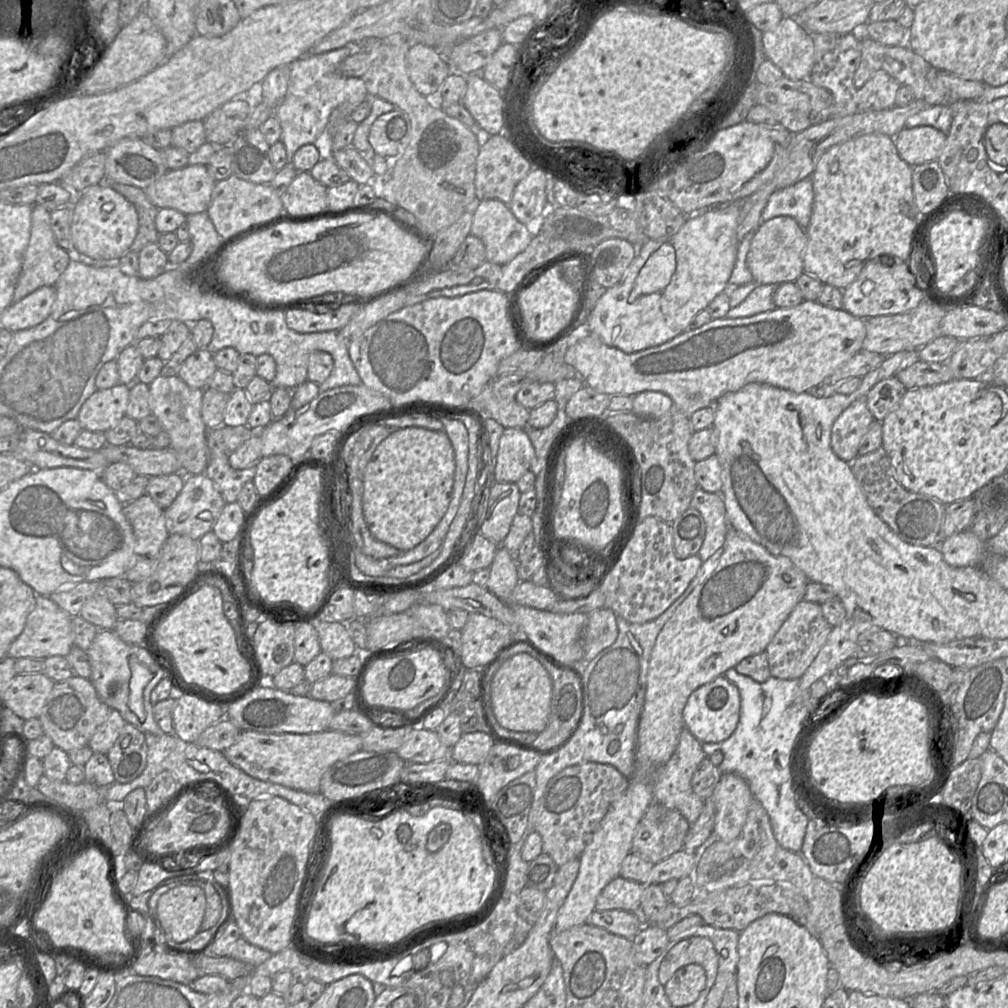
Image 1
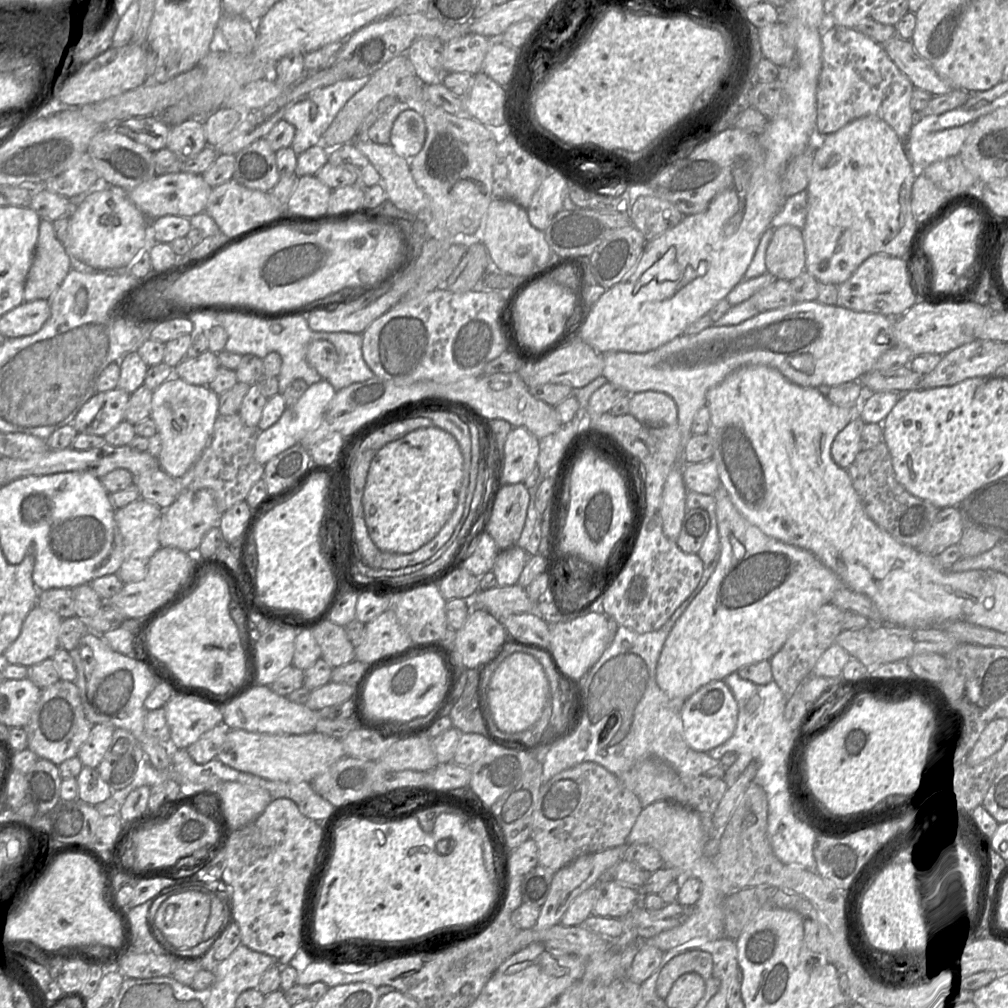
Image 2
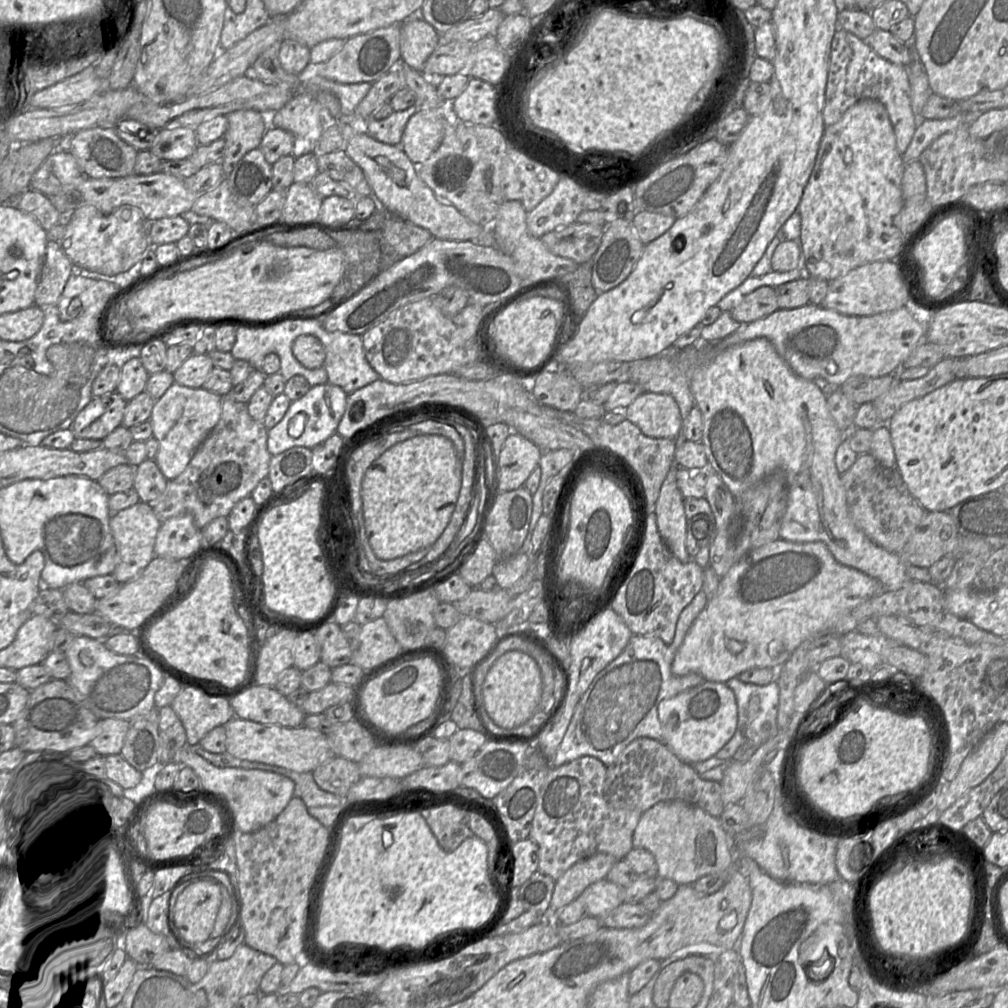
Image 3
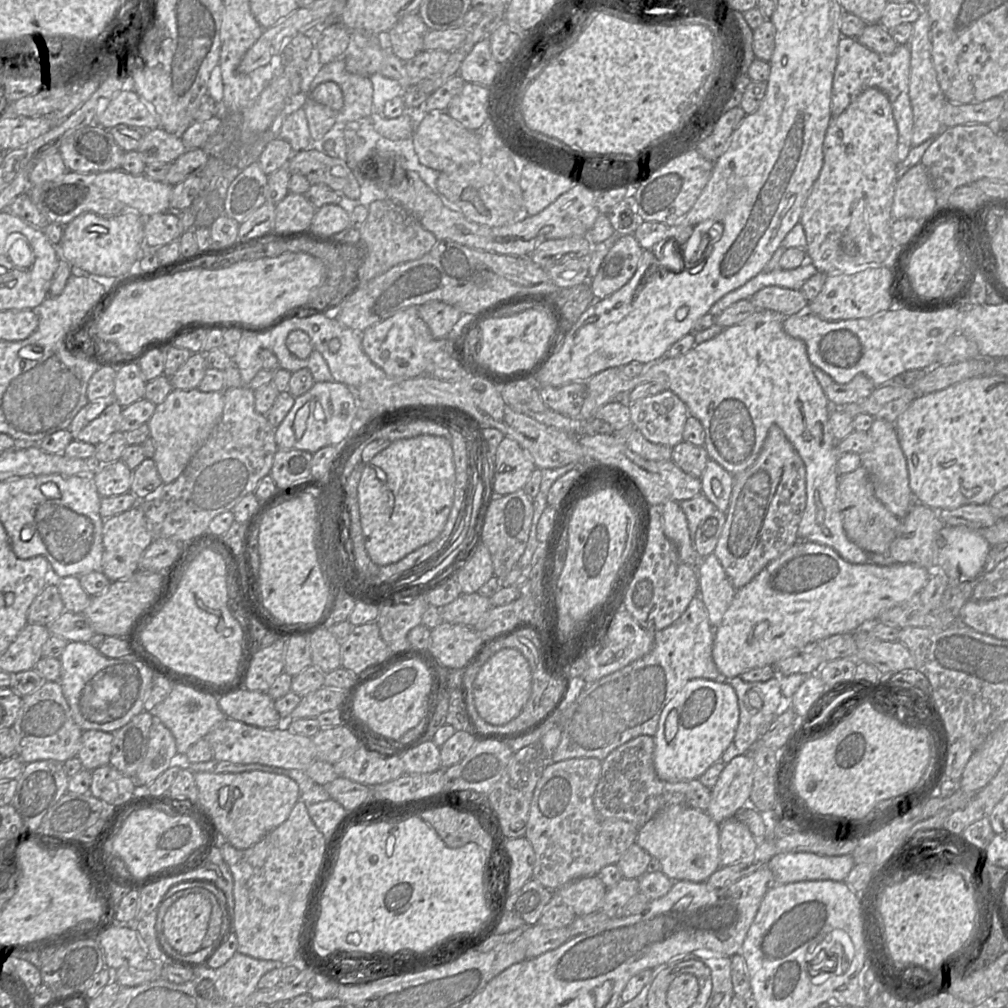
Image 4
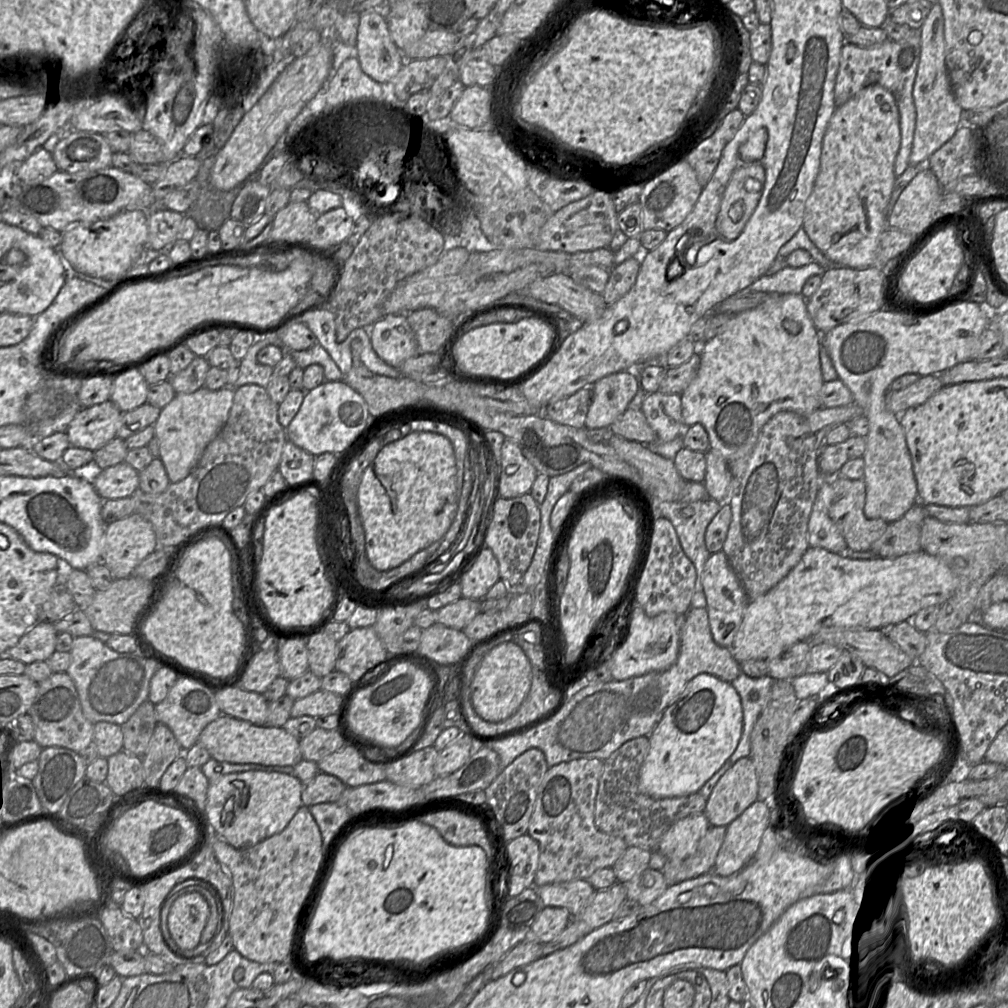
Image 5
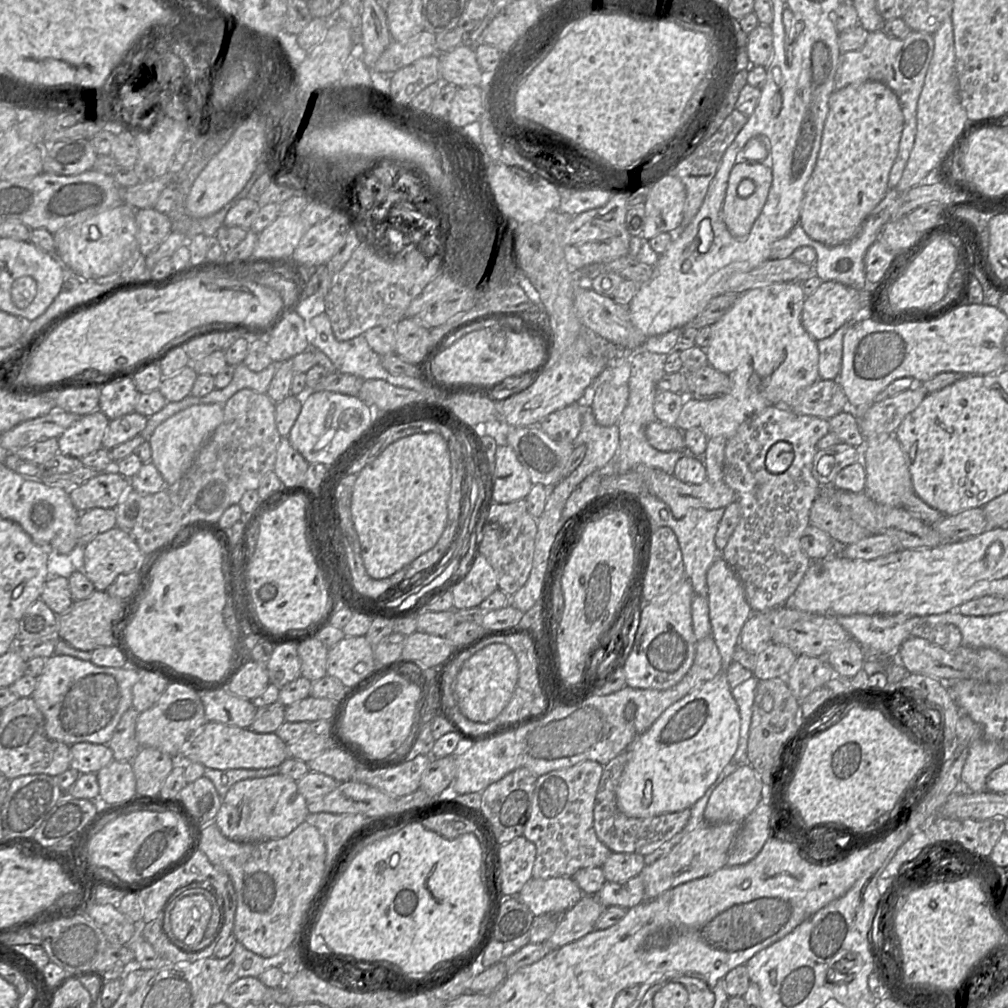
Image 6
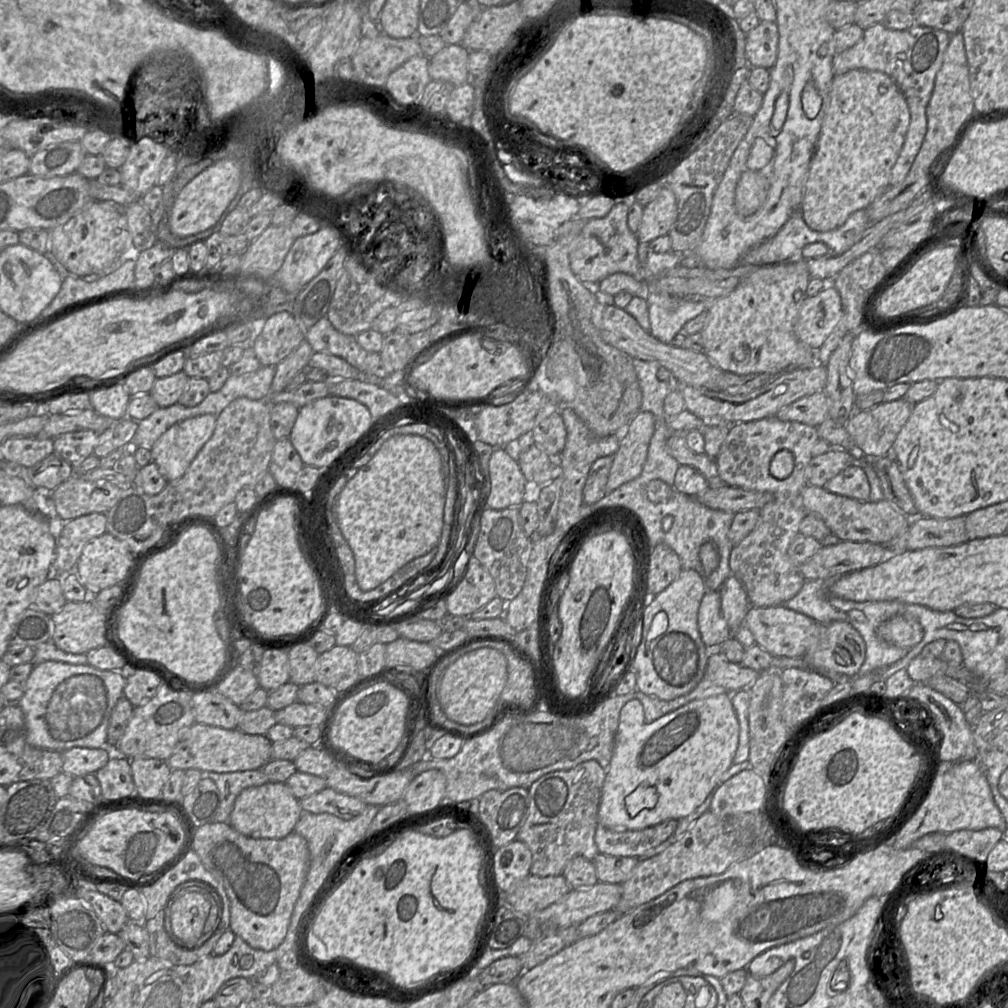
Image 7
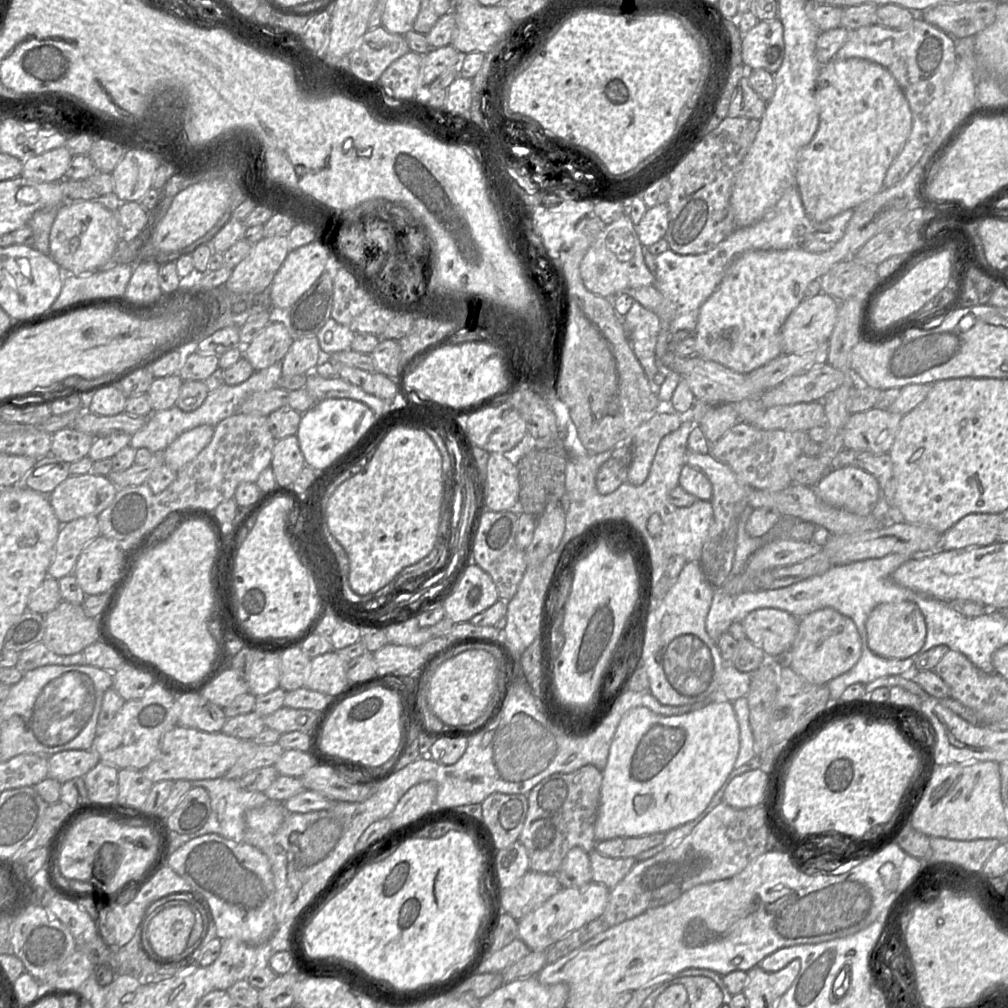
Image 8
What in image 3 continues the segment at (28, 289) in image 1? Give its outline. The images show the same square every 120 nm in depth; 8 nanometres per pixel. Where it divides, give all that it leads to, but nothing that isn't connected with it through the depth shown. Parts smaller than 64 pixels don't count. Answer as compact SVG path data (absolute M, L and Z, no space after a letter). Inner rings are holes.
M48 240L34 304L39 307L56 304L72 275L72 267L73 263L64 253L61 244Z

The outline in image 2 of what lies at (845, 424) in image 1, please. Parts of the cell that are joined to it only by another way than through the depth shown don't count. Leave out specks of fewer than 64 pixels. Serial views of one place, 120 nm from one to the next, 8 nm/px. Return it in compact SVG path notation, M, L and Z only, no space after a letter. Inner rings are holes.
M856 415L835 437L831 454L834 462L841 468L847 469L861 451L861 433L865 422Z

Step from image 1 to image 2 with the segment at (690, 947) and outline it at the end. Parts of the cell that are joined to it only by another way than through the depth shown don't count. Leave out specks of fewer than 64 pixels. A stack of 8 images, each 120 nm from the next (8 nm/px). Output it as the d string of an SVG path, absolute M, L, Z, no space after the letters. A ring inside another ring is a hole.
M691 949L673 957L661 970L656 982L657 995L665 1000L674 982L683 974L696 972L706 984L706 992L700 1001L708 1001L719 989L719 980L713 976L713 957L710 953Z

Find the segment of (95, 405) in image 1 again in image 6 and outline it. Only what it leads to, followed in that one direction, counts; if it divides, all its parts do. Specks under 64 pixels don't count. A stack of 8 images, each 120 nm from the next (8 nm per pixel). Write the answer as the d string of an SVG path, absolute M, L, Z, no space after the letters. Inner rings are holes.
M99 409L80 417L58 437L59 453L82 460L103 448L110 421Z

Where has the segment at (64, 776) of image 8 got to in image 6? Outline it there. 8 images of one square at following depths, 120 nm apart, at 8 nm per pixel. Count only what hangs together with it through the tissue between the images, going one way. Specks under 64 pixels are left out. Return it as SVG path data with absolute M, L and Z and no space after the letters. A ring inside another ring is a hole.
M78 742L70 745L71 768L82 773L97 773L114 760L108 744Z

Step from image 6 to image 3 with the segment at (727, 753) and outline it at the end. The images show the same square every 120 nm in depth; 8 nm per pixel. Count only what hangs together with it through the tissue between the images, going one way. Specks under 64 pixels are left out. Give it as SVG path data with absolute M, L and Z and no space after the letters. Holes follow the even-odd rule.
M704 681L658 705L663 742L683 762L693 765L709 759L732 738L738 714L734 692L726 683Z

